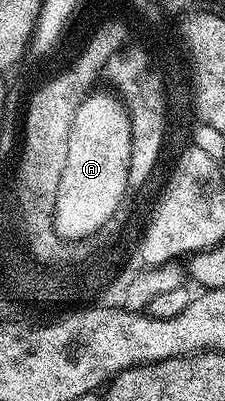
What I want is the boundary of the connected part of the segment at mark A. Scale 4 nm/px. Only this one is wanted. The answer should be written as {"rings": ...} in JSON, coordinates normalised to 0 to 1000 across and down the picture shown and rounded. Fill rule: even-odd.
{"rings":[[[404,234],[351,262],[342,289],[316,302],[298,397],[227,496],[258,524],[258,576],[280,586],[373,586],[431,566],[502,526],[542,456],[569,449],[582,322],[547,257],[498,244]]]}

